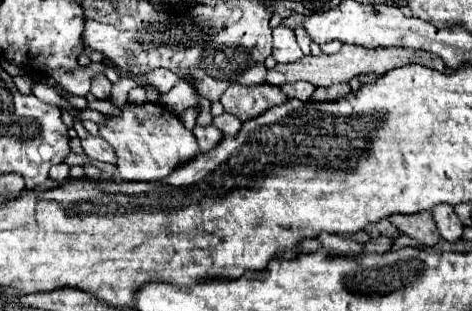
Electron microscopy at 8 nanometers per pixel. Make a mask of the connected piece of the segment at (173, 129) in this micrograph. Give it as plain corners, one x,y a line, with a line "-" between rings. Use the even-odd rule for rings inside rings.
159,103
125,105
121,115
109,117
107,123
99,127
99,135
115,149
117,169
125,181
159,181
167,177
173,167
189,163
199,153
195,135
183,127
179,117

